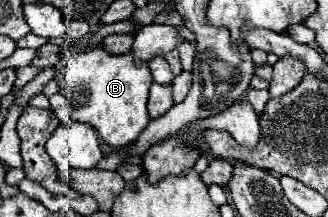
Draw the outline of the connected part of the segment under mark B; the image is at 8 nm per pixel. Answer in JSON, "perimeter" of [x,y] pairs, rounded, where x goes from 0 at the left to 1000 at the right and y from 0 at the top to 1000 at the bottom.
{"perimeter":[[[274,217],[226,253],[201,300],[189,429],[220,484],[220,548],[280,576],[335,677],[378,687],[421,641],[457,558],[445,512],[457,392],[451,300],[415,300],[402,244],[348,263],[311,217]]]}

